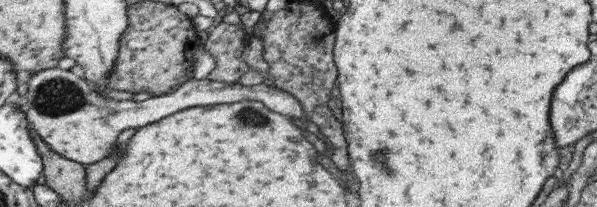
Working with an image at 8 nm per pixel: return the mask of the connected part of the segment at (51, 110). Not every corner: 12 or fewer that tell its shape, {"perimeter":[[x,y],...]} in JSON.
{"perimeter":[[57,67],[29,75],[28,126],[83,166],[118,134],[184,108],[247,99],[301,121],[298,100],[192,78],[143,102],[104,98]]}

